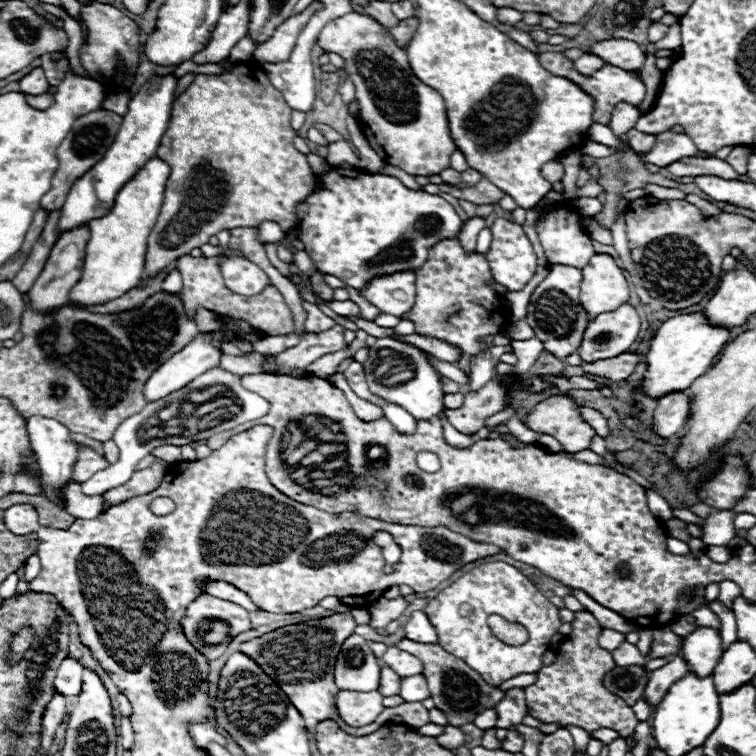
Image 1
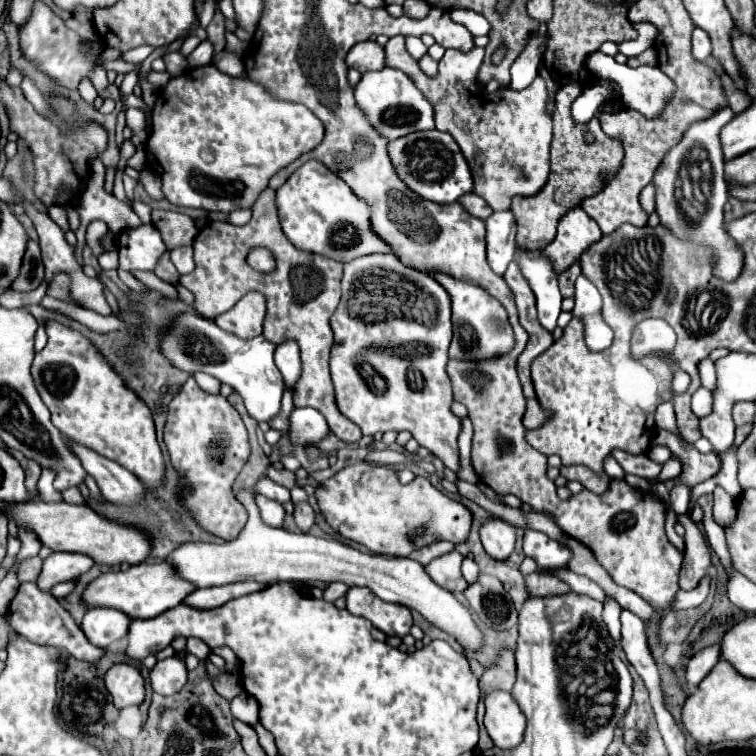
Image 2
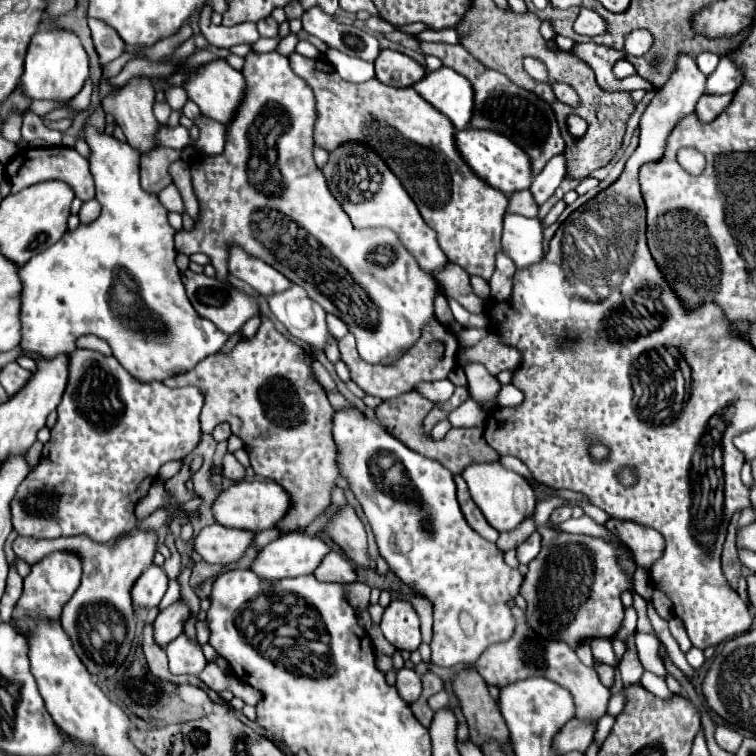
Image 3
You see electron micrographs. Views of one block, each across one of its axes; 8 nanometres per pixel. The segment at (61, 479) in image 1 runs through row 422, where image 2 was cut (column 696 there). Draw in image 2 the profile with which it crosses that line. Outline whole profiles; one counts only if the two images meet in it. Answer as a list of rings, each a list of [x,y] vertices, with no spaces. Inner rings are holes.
[[[694,28],[692,32],[692,54],[696,60],[704,60],[710,56],[710,38],[706,36],[704,30],[700,28]]]

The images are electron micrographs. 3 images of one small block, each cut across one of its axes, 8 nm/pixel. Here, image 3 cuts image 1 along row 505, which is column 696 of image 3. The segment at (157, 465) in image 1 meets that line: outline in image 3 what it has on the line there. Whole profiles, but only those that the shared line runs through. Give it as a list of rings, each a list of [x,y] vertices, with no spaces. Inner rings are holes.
[[[704,94],[698,104],[696,104],[696,116],[702,124],[708,124],[712,122],[732,100],[734,94],[722,94],[722,96],[710,96],[710,94]]]

